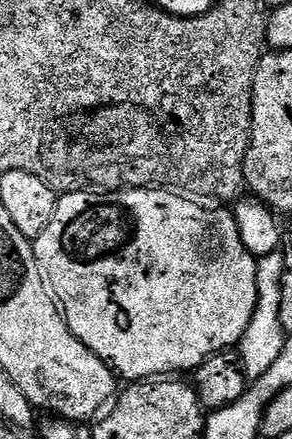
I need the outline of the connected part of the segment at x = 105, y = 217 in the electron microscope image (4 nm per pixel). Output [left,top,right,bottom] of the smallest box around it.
[33,188,259,380]

